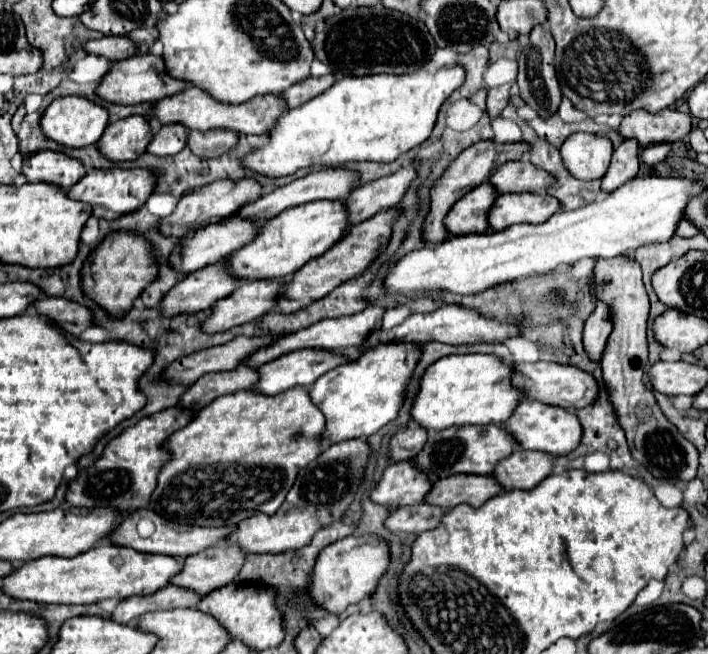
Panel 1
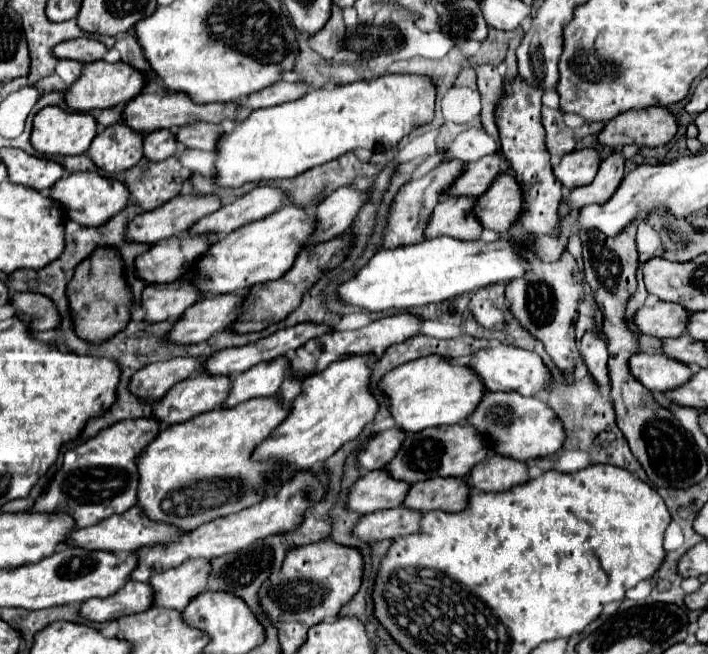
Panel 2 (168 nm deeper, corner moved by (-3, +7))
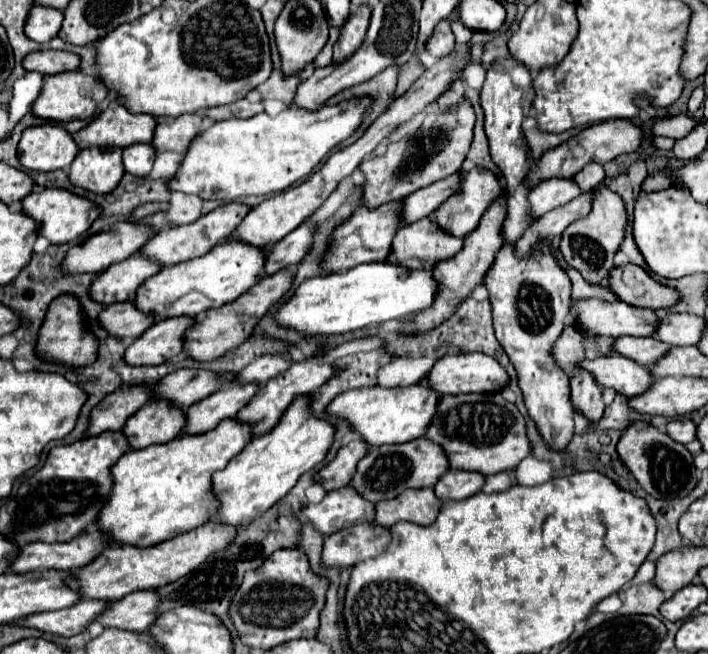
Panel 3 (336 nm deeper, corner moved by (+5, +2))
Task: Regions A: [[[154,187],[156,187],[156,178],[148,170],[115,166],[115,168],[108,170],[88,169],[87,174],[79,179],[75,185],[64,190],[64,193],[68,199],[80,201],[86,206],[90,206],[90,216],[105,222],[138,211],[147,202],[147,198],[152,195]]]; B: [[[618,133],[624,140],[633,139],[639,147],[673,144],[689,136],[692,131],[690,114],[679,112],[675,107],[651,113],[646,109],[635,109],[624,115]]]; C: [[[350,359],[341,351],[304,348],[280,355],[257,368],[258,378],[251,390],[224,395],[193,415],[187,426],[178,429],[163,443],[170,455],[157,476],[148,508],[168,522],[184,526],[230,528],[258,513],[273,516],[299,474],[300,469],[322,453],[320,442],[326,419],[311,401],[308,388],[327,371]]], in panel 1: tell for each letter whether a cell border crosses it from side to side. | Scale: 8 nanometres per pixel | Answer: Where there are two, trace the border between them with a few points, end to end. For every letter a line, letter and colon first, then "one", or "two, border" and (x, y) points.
A: one
B: one
C: two, border (307, 388), (295, 385), (273, 395), (259, 394), (250, 390)

